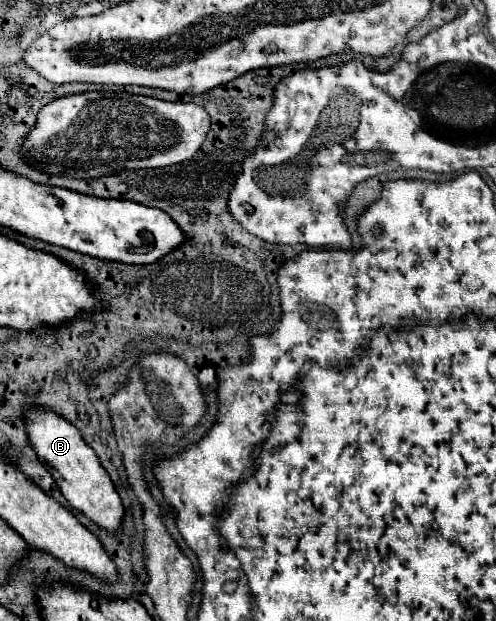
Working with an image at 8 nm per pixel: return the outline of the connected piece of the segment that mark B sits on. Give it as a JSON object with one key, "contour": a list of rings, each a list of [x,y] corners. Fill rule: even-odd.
{"contour":[[[29,408],[25,410],[25,418],[27,418],[29,442],[35,448],[39,460],[45,462],[47,470],[53,474],[67,502],[79,512],[83,512],[95,526],[103,528],[109,534],[117,534],[125,518],[123,502],[107,470],[99,464],[99,458],[95,456],[95,452],[85,444],[79,430],[47,408]]]}

